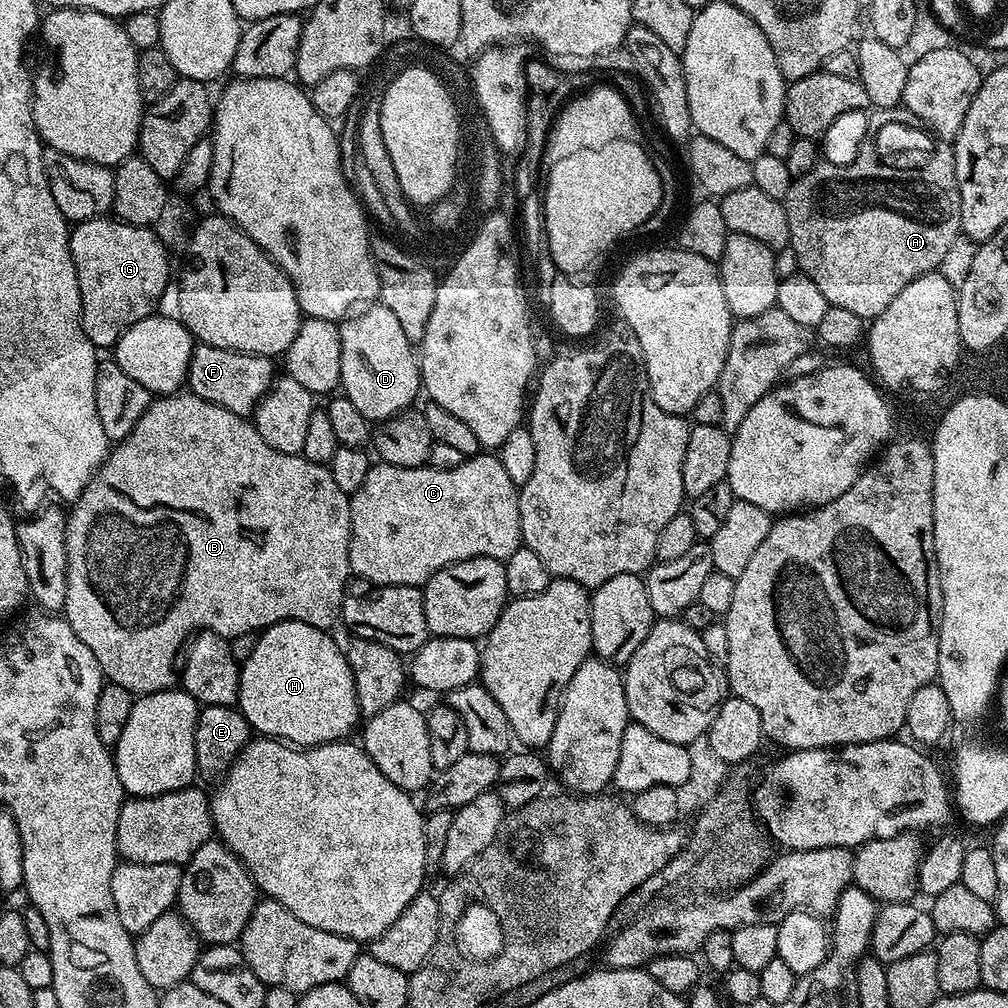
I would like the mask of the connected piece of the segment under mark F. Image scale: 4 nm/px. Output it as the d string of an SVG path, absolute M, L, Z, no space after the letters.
M197 343L192 350L186 388L206 402L214 402L234 414L248 418L255 413L261 398L272 387L272 364L274 360L270 356L255 356L249 352L235 352Z

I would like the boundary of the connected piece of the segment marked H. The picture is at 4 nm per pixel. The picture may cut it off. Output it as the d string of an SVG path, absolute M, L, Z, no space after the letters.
M293 620L271 624L257 635L254 654L240 664L238 690L238 707L253 733L293 746L315 746L343 741L347 737L344 735L355 726L356 719L361 719L351 668L341 645L336 645L328 635L323 628Z

